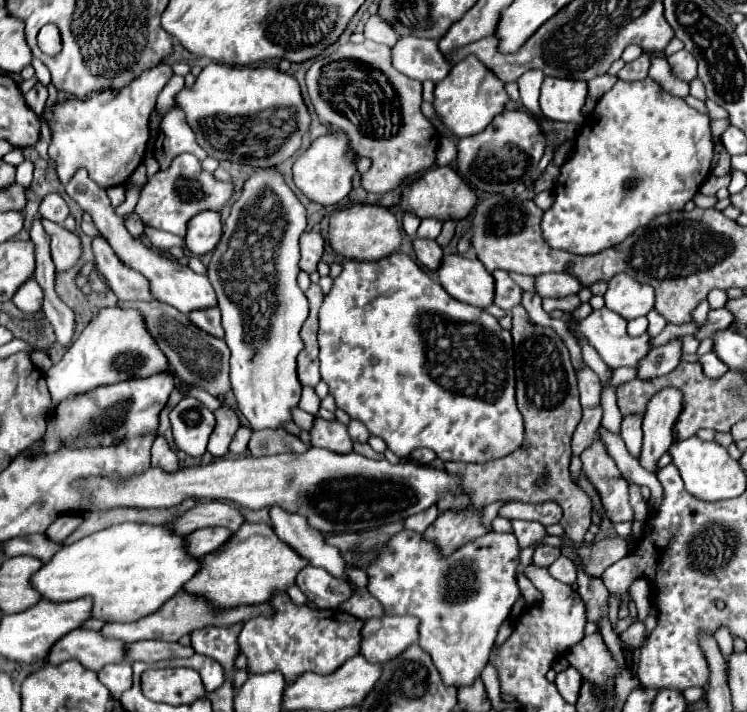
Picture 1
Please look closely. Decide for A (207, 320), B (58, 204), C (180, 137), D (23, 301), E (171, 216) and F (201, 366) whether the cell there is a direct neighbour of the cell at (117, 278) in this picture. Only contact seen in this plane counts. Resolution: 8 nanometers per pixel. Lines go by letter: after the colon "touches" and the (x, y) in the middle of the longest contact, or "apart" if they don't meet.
A: apart
B: apart
C: apart
D: apart
E: apart
F: touches (134, 301)

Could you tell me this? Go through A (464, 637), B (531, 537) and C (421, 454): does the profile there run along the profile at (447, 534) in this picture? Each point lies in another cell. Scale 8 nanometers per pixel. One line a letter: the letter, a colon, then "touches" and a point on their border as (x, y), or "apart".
A: touches (453, 551)
B: apart
C: apart

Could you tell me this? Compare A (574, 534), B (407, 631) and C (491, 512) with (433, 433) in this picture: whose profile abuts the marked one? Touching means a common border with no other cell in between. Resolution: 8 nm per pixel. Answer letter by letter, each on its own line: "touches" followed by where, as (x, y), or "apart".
A: touches (516, 405)
B: apart
C: apart

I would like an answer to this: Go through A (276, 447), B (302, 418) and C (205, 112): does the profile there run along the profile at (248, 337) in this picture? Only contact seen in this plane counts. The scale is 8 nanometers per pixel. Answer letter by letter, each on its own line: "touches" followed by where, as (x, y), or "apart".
A: touches (268, 429)
B: touches (291, 411)
C: touches (267, 166)

